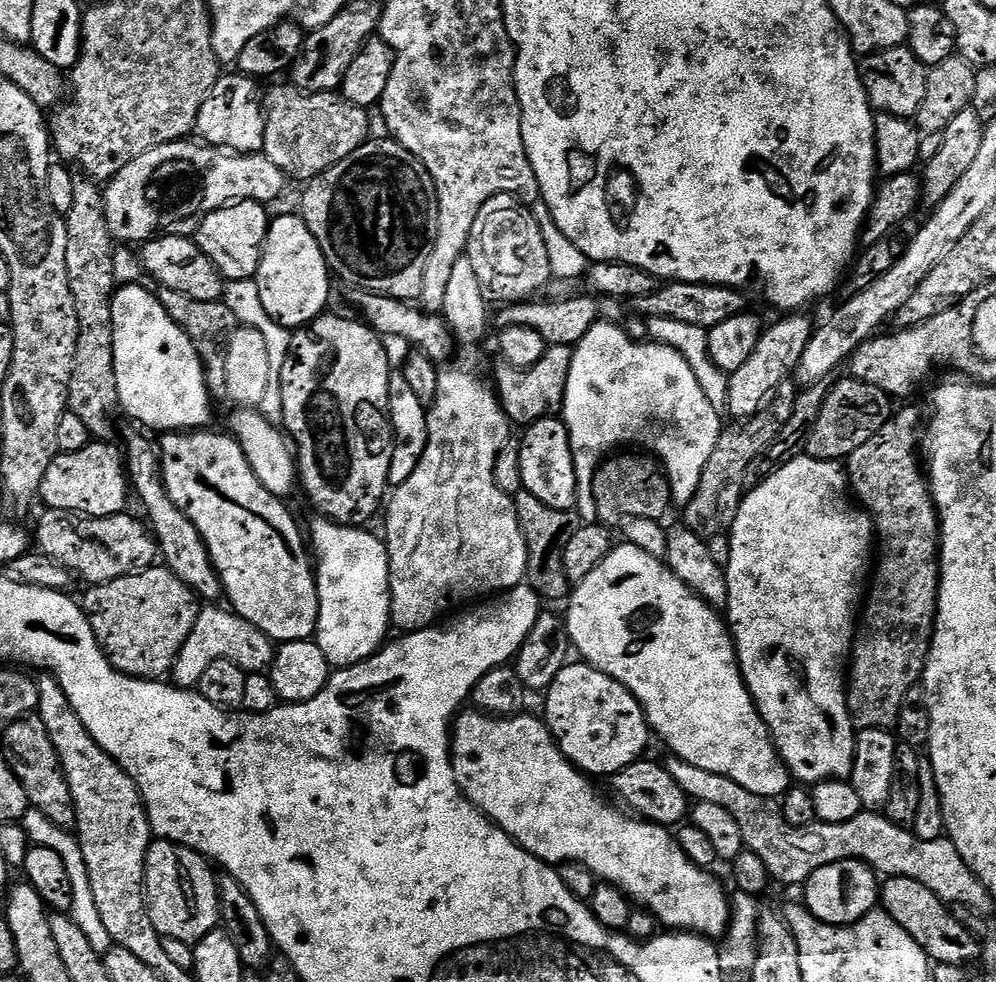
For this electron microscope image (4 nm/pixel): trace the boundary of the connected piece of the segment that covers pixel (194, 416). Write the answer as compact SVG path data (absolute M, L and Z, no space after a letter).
M128 284L117 287L116 294L112 298L112 329L114 330L114 370L116 371L116 381L118 382L118 398L120 399L119 407L125 412L132 421L137 425L148 428L161 428L161 433L182 432L185 430L204 430L209 427L208 424L212 420L212 403L214 397L208 390L208 378L204 374L204 364L200 360L198 350L194 346L192 339L187 336L182 326L178 326L174 322L174 318L170 318L170 314L166 314L166 310L162 306L159 295L147 292L140 284Z

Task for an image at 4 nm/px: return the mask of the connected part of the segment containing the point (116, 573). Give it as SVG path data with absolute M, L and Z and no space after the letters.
M49 508L41 511L40 521L34 528L34 540L38 543L39 551L64 564L77 577L89 580L89 585L108 584L123 576L133 576L136 572L145 572L153 567L158 560L158 545L155 536L150 531L149 525L143 519L135 520L129 514L119 516L82 516L78 512L54 510Z

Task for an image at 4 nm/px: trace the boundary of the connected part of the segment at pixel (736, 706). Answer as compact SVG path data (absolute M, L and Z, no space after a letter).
M627 542L621 543L621 545L621 548L620 545L613 547L609 556L598 566L594 566L594 570L590 570L590 574L586 574L586 578L581 584L575 585L571 589L570 599L566 604L568 607L566 623L571 647L575 651L577 648L584 655L581 657L587 663L602 670L602 674L610 674L610 678L614 678L619 684L626 686L626 690L630 690L630 694L634 694L634 698L642 706L644 717L648 719L649 729L655 735L657 732L668 743L667 751L671 755L690 762L690 766L702 766L702 770L710 770L714 774L728 776L734 782L738 782L738 786L746 786L746 790L750 790L750 794L769 798L783 796L790 787L790 773L788 767L780 759L780 753L776 751L776 744L772 741L766 722L760 717L760 712L756 709L756 704L752 701L752 696L744 684L744 675L740 673L740 661L736 658L736 645L732 642L732 634L725 617L717 609L711 608L698 593L690 591L673 574L663 559L652 557L644 550L639 549L638 546Z

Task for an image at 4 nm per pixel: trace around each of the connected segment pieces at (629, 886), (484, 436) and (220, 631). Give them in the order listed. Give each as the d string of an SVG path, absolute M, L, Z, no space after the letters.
M464 710L457 715L454 721L454 727L450 733L450 747L452 749L452 769L454 778L458 782L460 791L479 812L484 813L492 823L499 826L506 835L511 836L517 844L521 844L524 849L532 856L537 856L545 864L559 866L561 864L585 864L589 870L594 873L605 884L612 884L615 888L620 888L632 901L633 905L639 906L643 911L649 912L656 917L665 929L675 930L680 934L695 934L705 938L720 938L728 931L728 924L732 920L732 905L730 903L729 893L724 893L724 888L718 881L712 877L713 873L706 868L694 866L686 854L682 854L682 846L676 841L675 835L663 824L653 824L651 820L642 820L627 811L621 810L615 803L607 804L600 797L600 792L595 788L593 781L589 779L580 769L575 768L571 762L562 754L562 750L556 744L556 739L552 737L552 732L548 729L547 723L539 715L526 716L519 714L501 718L489 715L481 710L468 712Z
M445 367L438 378L438 390L434 394L428 408L428 441L426 450L422 454L422 462L418 462L418 470L406 478L406 482L395 485L390 499L386 504L388 517L384 520L384 532L388 546L388 565L390 566L390 590L392 591L392 622L401 633L417 632L419 628L430 628L437 623L439 616L447 617L455 604L467 605L469 602L479 601L481 598L491 597L493 594L503 594L510 588L516 588L528 574L528 547L526 538L520 529L515 499L500 489L495 478L494 466L502 446L510 438L510 421L493 389L480 381L476 372L468 368Z
M220 606L201 607L198 622L194 622L194 630L190 630L190 638L182 646L180 656L172 665L171 679L177 688L195 689L199 685L202 674L210 666L210 662L229 660L237 664L243 672L264 672L271 669L272 660L276 656L274 642L258 626L246 622L237 612Z

